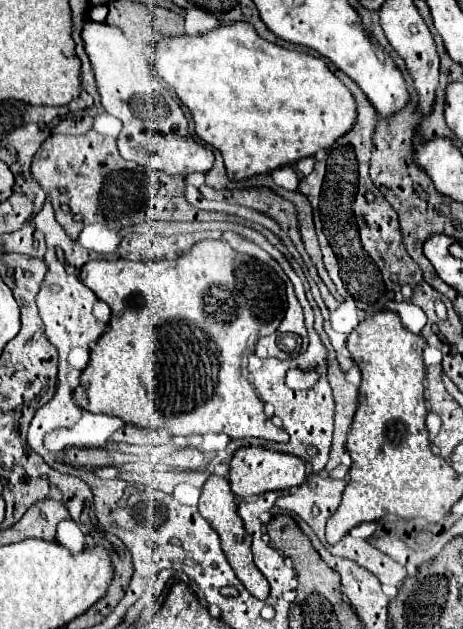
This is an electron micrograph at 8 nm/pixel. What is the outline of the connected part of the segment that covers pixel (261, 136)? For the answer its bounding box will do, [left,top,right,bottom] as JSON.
[152,22,356,180]

